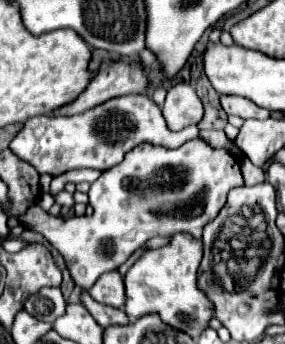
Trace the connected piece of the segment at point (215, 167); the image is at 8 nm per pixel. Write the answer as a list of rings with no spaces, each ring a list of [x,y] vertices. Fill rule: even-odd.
[[[194,138],[180,148],[164,148],[154,144],[138,144],[126,152],[124,160],[92,182],[88,191],[89,201],[94,201],[94,214],[84,218],[54,218],[50,212],[44,212],[40,206],[30,206],[28,212],[20,218],[30,224],[32,230],[40,232],[66,260],[70,276],[76,286],[88,290],[104,272],[118,270],[134,250],[138,250],[152,236],[172,236],[176,232],[188,232],[194,238],[202,236],[202,228],[216,218],[220,208],[226,202],[226,194],[232,188],[244,185],[240,174],[240,162],[228,150],[212,148],[206,140]],[[164,170],[184,172],[184,180],[172,182],[170,188],[158,184],[156,178]],[[204,202],[200,216],[178,220],[168,216],[178,204]]]

